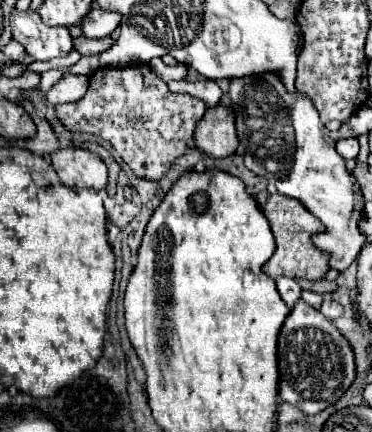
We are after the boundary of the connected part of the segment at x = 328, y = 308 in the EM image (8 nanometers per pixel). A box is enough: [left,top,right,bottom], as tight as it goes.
[320,298,344,320]

